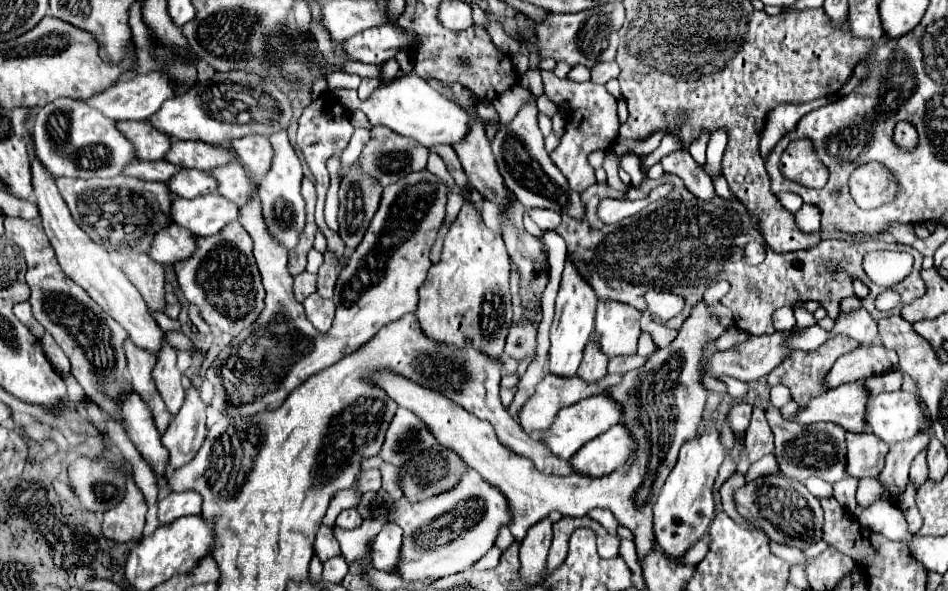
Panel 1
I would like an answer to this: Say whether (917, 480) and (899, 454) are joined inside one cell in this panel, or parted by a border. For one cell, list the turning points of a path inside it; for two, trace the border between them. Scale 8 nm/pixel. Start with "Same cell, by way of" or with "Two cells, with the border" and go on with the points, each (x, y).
Two cells, with the border (910, 482), (910, 467), (912, 466), (914, 459), (925, 448), (927, 448)

